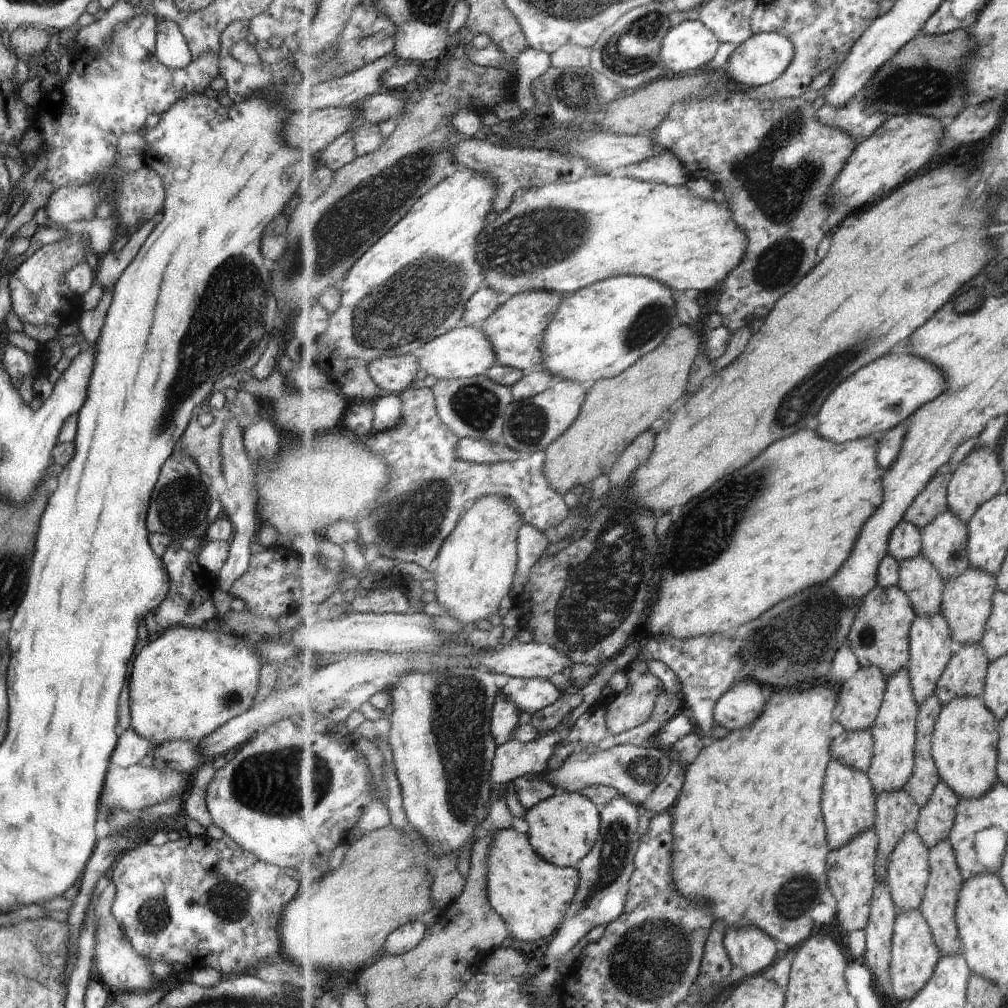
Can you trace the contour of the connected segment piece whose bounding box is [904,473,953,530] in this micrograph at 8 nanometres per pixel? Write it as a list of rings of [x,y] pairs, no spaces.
[[[944,473],[929,481],[925,490],[907,509],[904,520],[923,530],[927,525],[931,525],[937,517],[949,511],[948,486],[952,478],[952,473]]]

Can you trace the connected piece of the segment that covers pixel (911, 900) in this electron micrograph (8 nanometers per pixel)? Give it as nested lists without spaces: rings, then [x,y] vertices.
[[[909,830],[893,850],[888,867],[889,888],[891,888],[891,895],[898,911],[911,912],[911,910],[920,909],[928,889],[930,868],[929,846],[916,831]]]

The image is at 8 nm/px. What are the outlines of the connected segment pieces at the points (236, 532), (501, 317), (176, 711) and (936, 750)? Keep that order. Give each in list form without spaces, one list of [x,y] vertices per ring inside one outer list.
[[[229,418],[221,430],[219,456],[221,456],[221,476],[225,484],[224,491],[219,494],[219,504],[221,504],[221,510],[225,511],[225,517],[231,522],[233,535],[227,560],[216,573],[217,583],[214,584],[214,588],[229,594],[229,588],[233,586],[233,582],[247,570],[250,552],[255,548],[251,544],[251,537],[255,533],[255,526],[259,526],[259,520],[255,517],[255,504],[259,498],[255,490],[255,474],[251,470],[250,460],[246,456],[241,440],[241,428],[235,418]]]
[[[530,290],[514,295],[497,308],[497,312],[483,322],[482,330],[493,344],[497,363],[488,372],[487,378],[501,386],[514,386],[523,378],[521,370],[531,370],[544,363],[544,336],[548,326],[564,300],[561,293],[548,290]]]
[[[175,626],[150,640],[137,652],[131,662],[129,674],[129,714],[131,727],[150,746],[169,740],[201,741],[239,714],[252,706],[259,685],[259,670],[262,665],[252,647],[243,637],[226,631],[200,630],[197,627]]]
[[[981,697],[953,698],[943,705],[933,734],[932,750],[939,775],[960,798],[981,798],[998,782],[1000,721]]]

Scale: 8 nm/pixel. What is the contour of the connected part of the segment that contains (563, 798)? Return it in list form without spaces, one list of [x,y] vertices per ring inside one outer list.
[[[567,791],[537,804],[524,816],[529,824],[530,843],[536,854],[561,867],[576,868],[597,845],[601,835],[600,808],[587,796]]]

